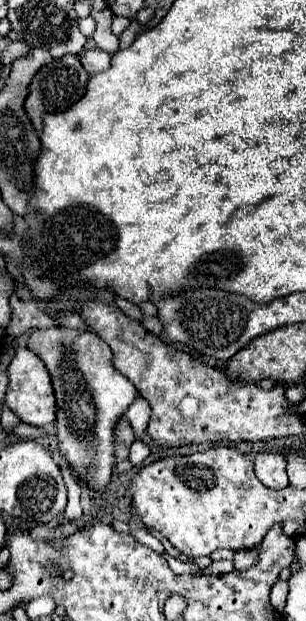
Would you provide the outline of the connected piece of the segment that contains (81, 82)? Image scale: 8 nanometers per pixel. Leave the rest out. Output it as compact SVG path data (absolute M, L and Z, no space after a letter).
M65 55L61 59L53 59L51 63L43 65L35 75L33 81L29 85L29 95L27 95L27 103L25 103L25 111L31 119L31 123L35 125L35 131L41 133L43 129L43 115L45 113L57 113L61 109L71 107L73 103L77 103L83 95L85 95L85 87L87 87L89 75L83 69L81 61L77 59L77 55Z

